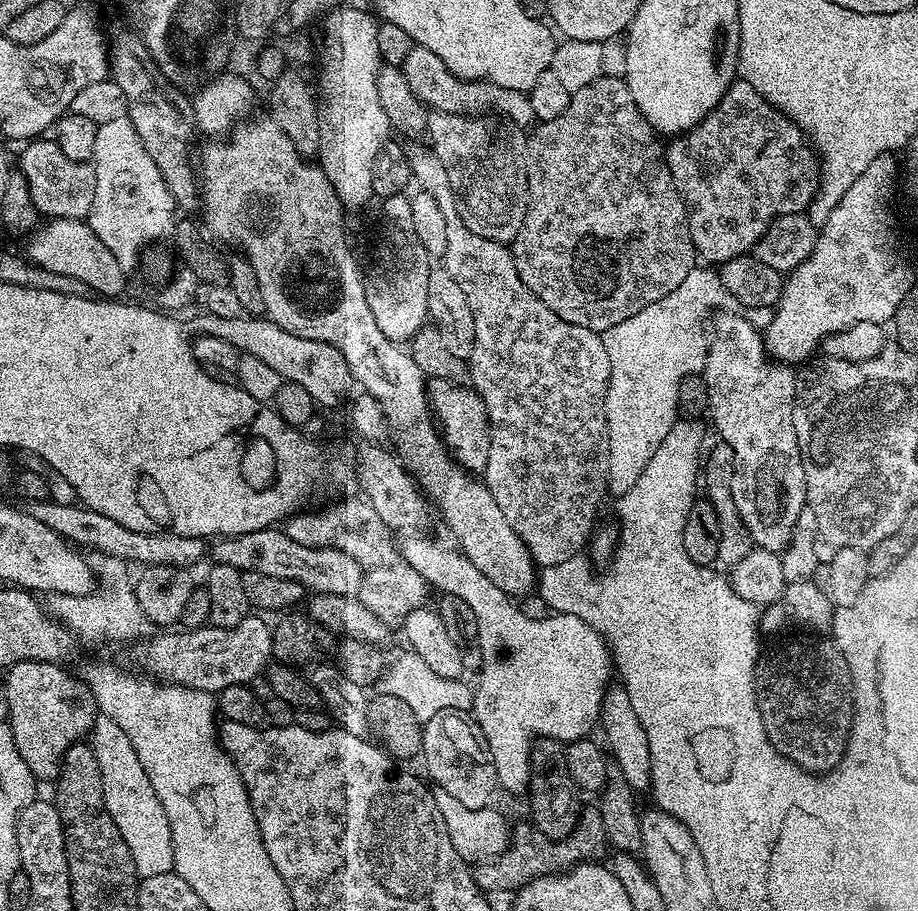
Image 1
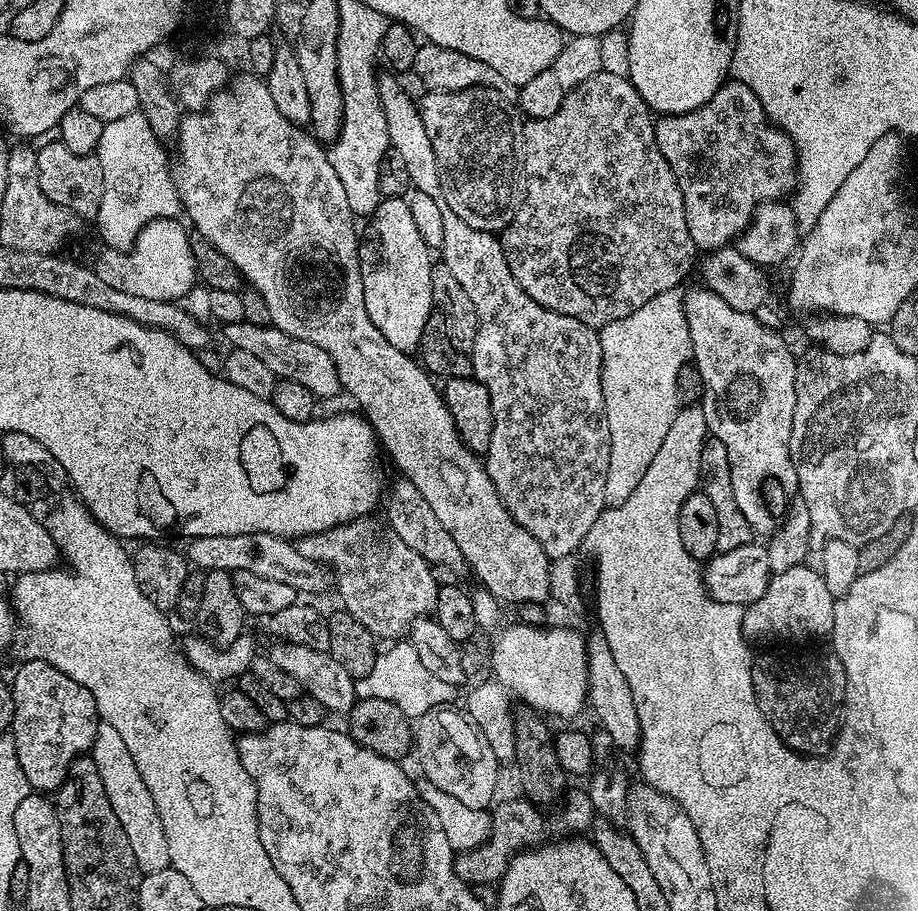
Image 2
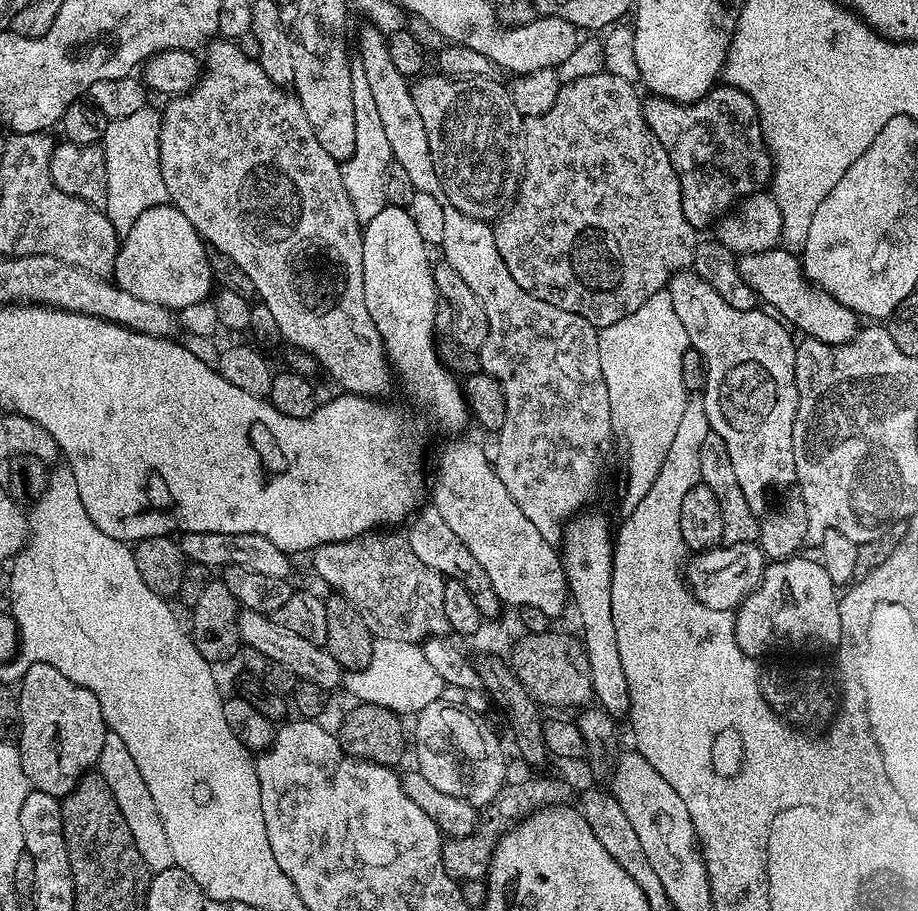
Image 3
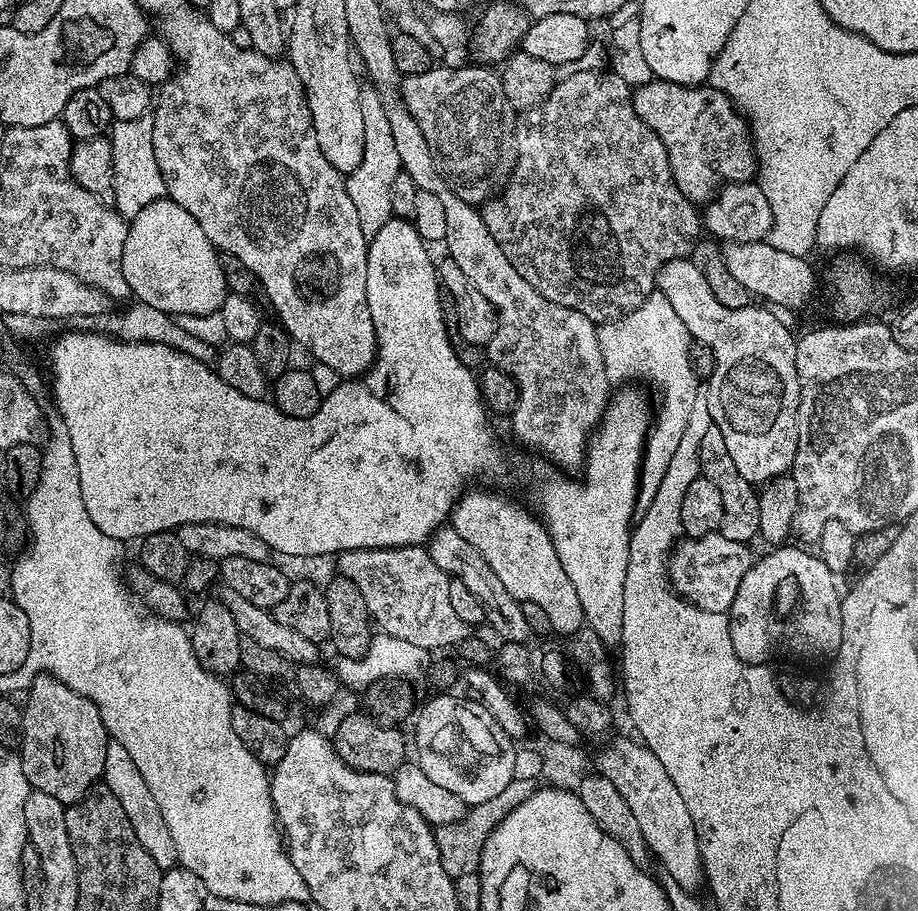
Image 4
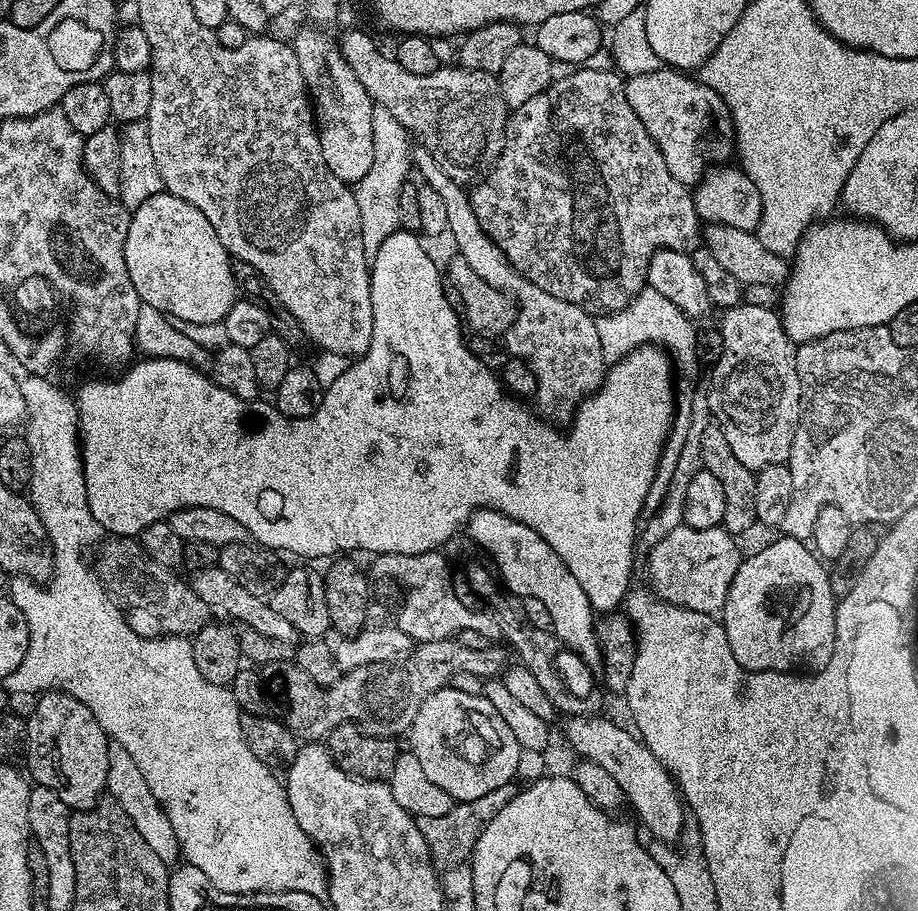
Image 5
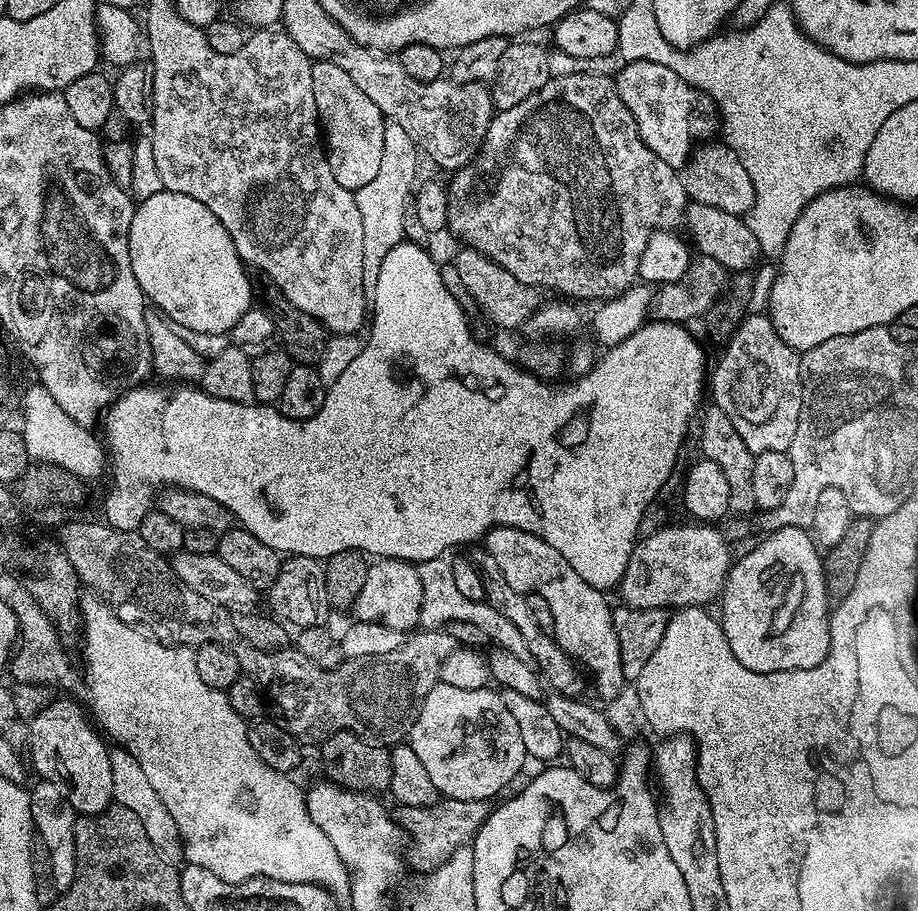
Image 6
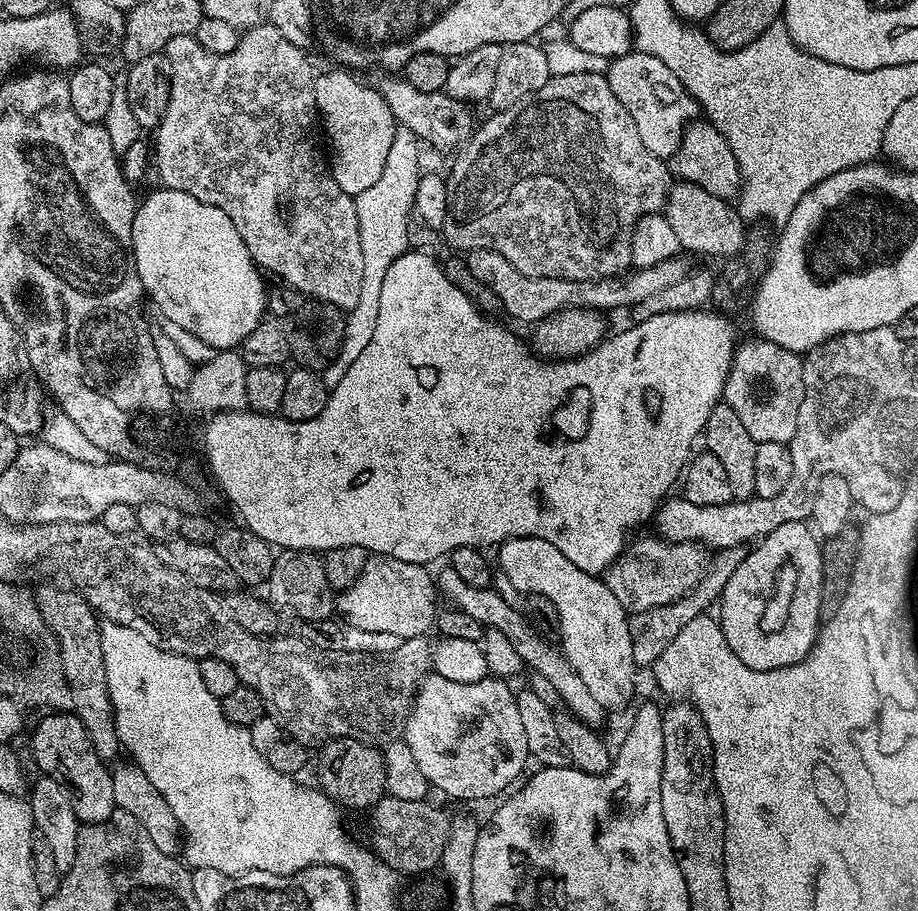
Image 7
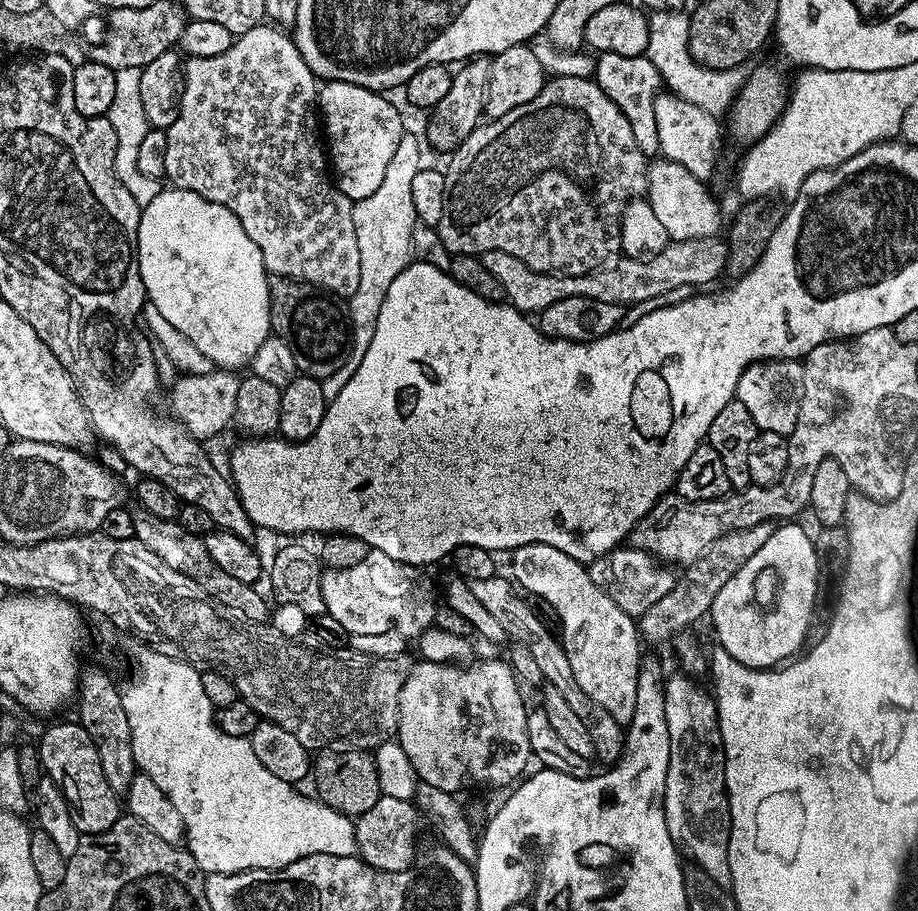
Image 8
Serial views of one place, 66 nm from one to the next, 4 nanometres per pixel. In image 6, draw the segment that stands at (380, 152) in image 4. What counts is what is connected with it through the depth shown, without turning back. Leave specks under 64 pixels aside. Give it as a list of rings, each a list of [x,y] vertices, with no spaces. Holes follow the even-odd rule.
[[[385,123],[382,138],[382,167],[366,186],[355,189],[358,210],[362,214],[362,278],[364,287],[371,290],[378,282],[382,258],[405,239],[404,220],[410,214],[410,197],[417,187],[415,142],[402,130],[402,126]]]

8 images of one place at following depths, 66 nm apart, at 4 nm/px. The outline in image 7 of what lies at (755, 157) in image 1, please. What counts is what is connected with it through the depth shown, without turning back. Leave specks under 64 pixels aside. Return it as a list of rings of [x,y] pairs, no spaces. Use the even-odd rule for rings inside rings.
[[[633,50],[615,57],[609,64],[612,65],[606,68],[606,75],[610,90],[614,90],[614,98],[626,106],[626,114],[634,118],[642,146],[659,160],[671,161],[680,149],[684,129],[701,115],[700,103],[684,89],[678,74],[674,74],[662,58],[654,58],[654,54]]]

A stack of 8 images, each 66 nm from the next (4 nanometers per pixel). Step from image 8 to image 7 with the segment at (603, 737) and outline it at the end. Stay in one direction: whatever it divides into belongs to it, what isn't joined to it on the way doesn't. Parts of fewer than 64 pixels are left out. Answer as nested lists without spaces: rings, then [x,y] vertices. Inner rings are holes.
[[[444,566],[440,576],[438,572],[439,595],[443,599],[445,596],[449,600],[447,603],[453,609],[470,614],[471,617],[484,625],[485,629],[500,630],[510,640],[524,666],[534,666],[535,671],[542,673],[546,678],[550,678],[550,683],[554,685],[554,690],[558,690],[563,705],[566,708],[568,706],[567,711],[571,715],[576,716],[583,724],[588,724],[592,728],[603,729],[606,710],[602,706],[602,702],[596,701],[590,695],[590,690],[586,690],[582,678],[578,678],[574,666],[570,666],[570,662],[565,658],[563,651],[555,643],[545,640],[530,623],[529,617],[520,608],[519,610],[516,609],[510,601],[503,600],[496,591],[495,587],[475,588],[474,586],[466,586],[466,582],[462,582],[462,578],[458,578],[458,574],[450,566]]]

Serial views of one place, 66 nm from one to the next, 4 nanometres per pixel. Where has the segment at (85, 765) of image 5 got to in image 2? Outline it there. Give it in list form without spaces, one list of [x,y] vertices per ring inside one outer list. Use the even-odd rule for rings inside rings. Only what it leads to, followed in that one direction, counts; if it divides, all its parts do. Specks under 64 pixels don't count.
[[[35,658],[25,659],[25,664],[16,672],[16,677],[11,677],[10,687],[12,697],[14,698],[14,722],[10,729],[10,735],[14,742],[14,750],[18,754],[18,766],[22,766],[22,774],[26,774],[26,782],[29,789],[35,790],[40,794],[54,794],[62,786],[62,782],[66,782],[66,774],[70,770],[70,766],[77,760],[79,756],[91,753],[96,742],[96,731],[102,723],[100,712],[96,708],[94,702],[94,694],[90,694],[90,690],[86,690],[86,686],[78,686],[78,682],[74,682],[74,678],[70,678],[66,674],[62,674],[62,670],[58,670],[54,666],[50,666],[44,660]]]

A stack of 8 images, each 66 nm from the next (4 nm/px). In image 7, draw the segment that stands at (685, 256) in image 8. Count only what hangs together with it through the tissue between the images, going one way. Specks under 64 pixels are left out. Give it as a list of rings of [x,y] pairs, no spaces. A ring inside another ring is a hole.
[[[474,250],[467,253],[468,273],[485,289],[488,288],[500,299],[500,304],[516,320],[528,326],[535,326],[551,312],[562,311],[566,307],[624,308],[645,301],[653,294],[669,289],[676,282],[686,278],[690,265],[684,258],[673,258],[666,262],[658,262],[658,266],[638,268],[627,274],[610,280],[567,280],[566,278],[530,278],[526,274],[518,274],[502,254],[494,250]]]

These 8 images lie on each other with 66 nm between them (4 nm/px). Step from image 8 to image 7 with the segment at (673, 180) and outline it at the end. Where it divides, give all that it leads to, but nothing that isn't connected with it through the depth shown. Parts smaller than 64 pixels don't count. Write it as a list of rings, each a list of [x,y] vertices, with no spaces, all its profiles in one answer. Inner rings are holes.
[[[687,182],[673,183],[668,189],[666,215],[685,253],[697,252],[700,256],[737,256],[744,245],[746,221],[740,217],[735,207],[731,208],[728,200],[714,194],[706,194],[702,186]]]

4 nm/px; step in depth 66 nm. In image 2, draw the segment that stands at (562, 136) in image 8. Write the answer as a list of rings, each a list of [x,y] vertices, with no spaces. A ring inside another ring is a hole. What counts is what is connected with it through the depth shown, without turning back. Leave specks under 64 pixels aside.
[[[601,70],[598,74],[594,74],[594,78],[586,78],[586,82],[582,82],[582,86],[567,89],[562,106],[558,106],[555,114],[550,114],[550,118],[528,120],[525,123],[522,159],[526,185],[524,200],[520,203],[519,210],[514,214],[514,218],[508,223],[507,228],[499,233],[498,239],[506,254],[510,274],[514,274],[518,286],[522,286],[522,290],[526,290],[526,294],[530,294],[530,298],[534,298],[534,302],[563,316],[578,318],[578,322],[599,330],[610,322],[618,322],[618,318],[626,318],[626,314],[634,314],[634,310],[638,310],[638,306],[646,306],[646,302],[650,302],[650,298],[658,298],[658,294],[681,287],[679,284],[687,278],[696,256],[698,260],[698,249],[690,238],[690,230],[686,230],[686,210],[682,190],[662,154],[662,150],[658,150],[654,113],[627,76],[610,74]]]

